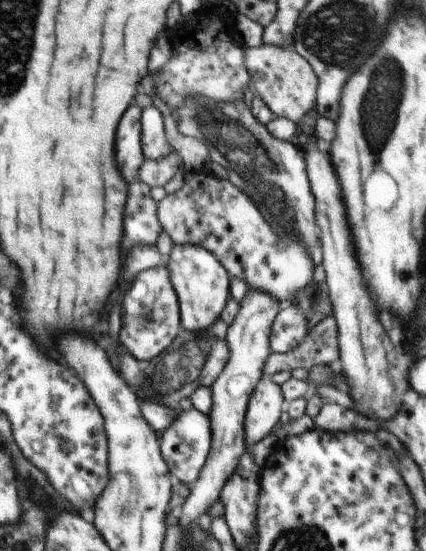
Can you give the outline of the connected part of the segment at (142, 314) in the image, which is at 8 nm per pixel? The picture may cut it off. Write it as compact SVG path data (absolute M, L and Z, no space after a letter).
M165 265L154 266L138 273L121 303L121 343L139 361L151 361L161 355L179 335L181 315L179 301Z

